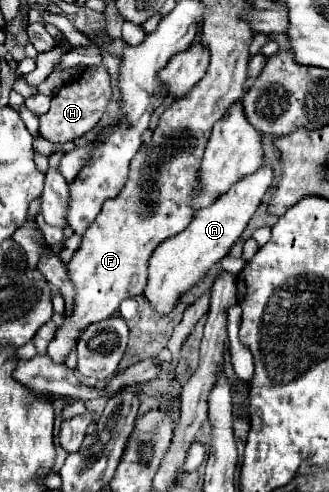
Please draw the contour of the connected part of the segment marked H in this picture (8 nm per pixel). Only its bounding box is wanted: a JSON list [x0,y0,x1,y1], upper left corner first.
[40,65,112,143]

